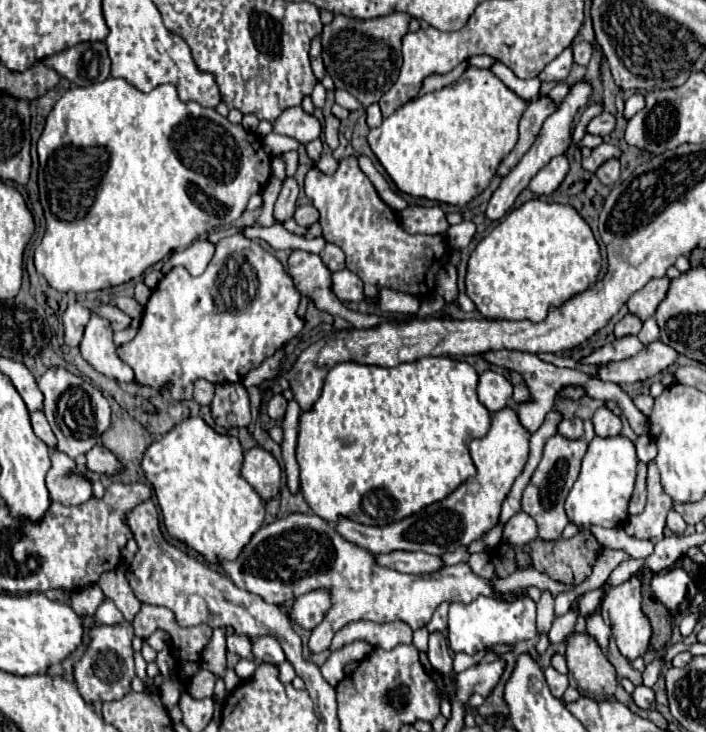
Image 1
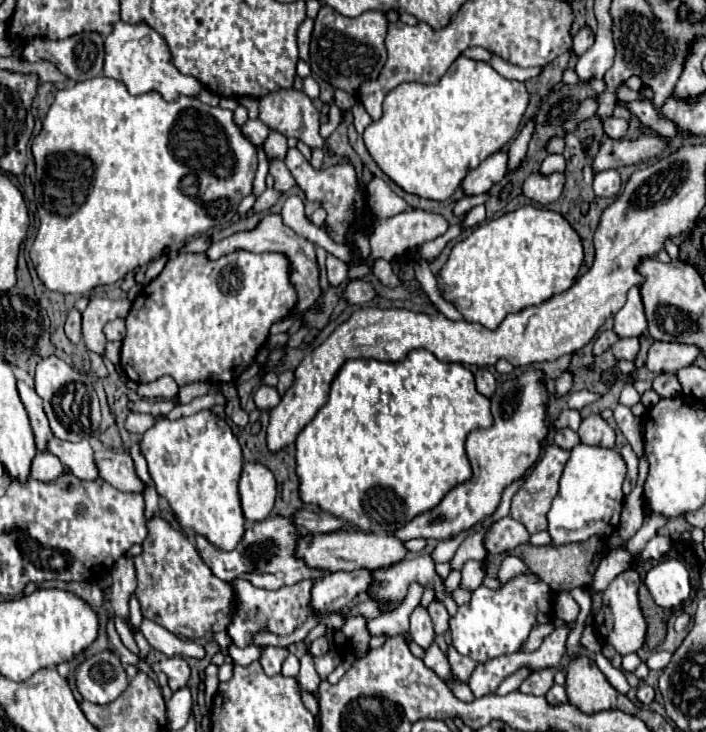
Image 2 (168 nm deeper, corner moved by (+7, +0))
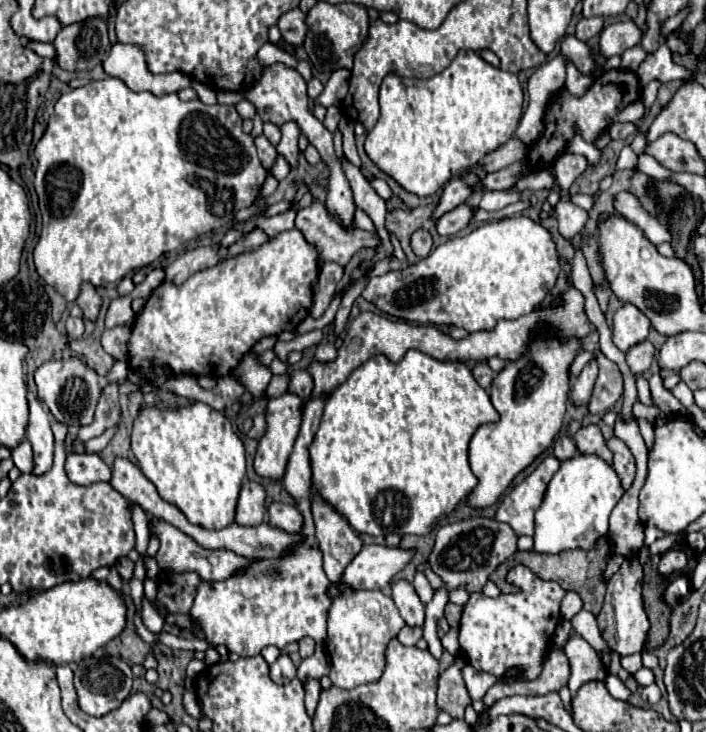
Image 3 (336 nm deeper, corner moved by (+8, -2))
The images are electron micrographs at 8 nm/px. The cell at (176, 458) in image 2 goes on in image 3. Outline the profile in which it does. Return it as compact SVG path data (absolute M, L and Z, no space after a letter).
M194 402L176 410L144 406L134 422L132 452L144 476L158 488L158 494L170 504L178 506L190 522L200 522L200 526L210 530L222 530L234 522L240 486L246 476L246 458L242 440L236 436L230 420L222 412L210 408L204 402Z

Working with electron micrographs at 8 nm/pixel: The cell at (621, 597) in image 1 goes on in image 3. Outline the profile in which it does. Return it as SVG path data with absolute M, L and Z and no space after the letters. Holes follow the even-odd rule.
M630 556L622 568L612 576L612 580L608 582L604 606L598 614L598 626L602 632L602 638L606 640L606 644L612 648L620 656L628 656L634 652L642 652L646 641L646 632L650 628L644 606L642 606L642 596L640 596L640 588L642 588L642 566L638 564L638 560L634 556ZM610 600L612 604L610 604ZM612 607L614 610L612 610ZM616 620L616 624L614 624ZM616 636L618 636L618 644L616 644ZM614 646L616 646L614 648Z

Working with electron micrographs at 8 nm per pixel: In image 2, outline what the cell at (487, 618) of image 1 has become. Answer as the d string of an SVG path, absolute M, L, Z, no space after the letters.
M519 574L511 578L499 590L479 586L467 604L451 618L453 646L473 658L477 664L485 664L497 656L519 652L533 626L553 620L553 590L535 574Z

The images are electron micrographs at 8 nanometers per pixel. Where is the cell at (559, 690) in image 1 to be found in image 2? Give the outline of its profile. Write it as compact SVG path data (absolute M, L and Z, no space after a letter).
M555 668L533 672L523 680L523 684L519 686L519 692L533 694L533 696L545 696L547 690L553 686L553 676L555 676Z

